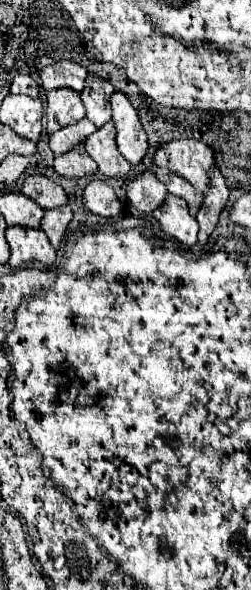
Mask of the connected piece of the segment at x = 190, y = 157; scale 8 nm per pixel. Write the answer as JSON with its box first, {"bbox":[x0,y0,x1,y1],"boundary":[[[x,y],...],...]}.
{"bbox":[154,139,214,195],"boundary":[[[178,139],[164,143],[154,153],[154,165],[168,167],[180,177],[188,179],[196,193],[204,195],[208,189],[208,171],[214,163],[214,151],[208,143],[198,139]]]}

